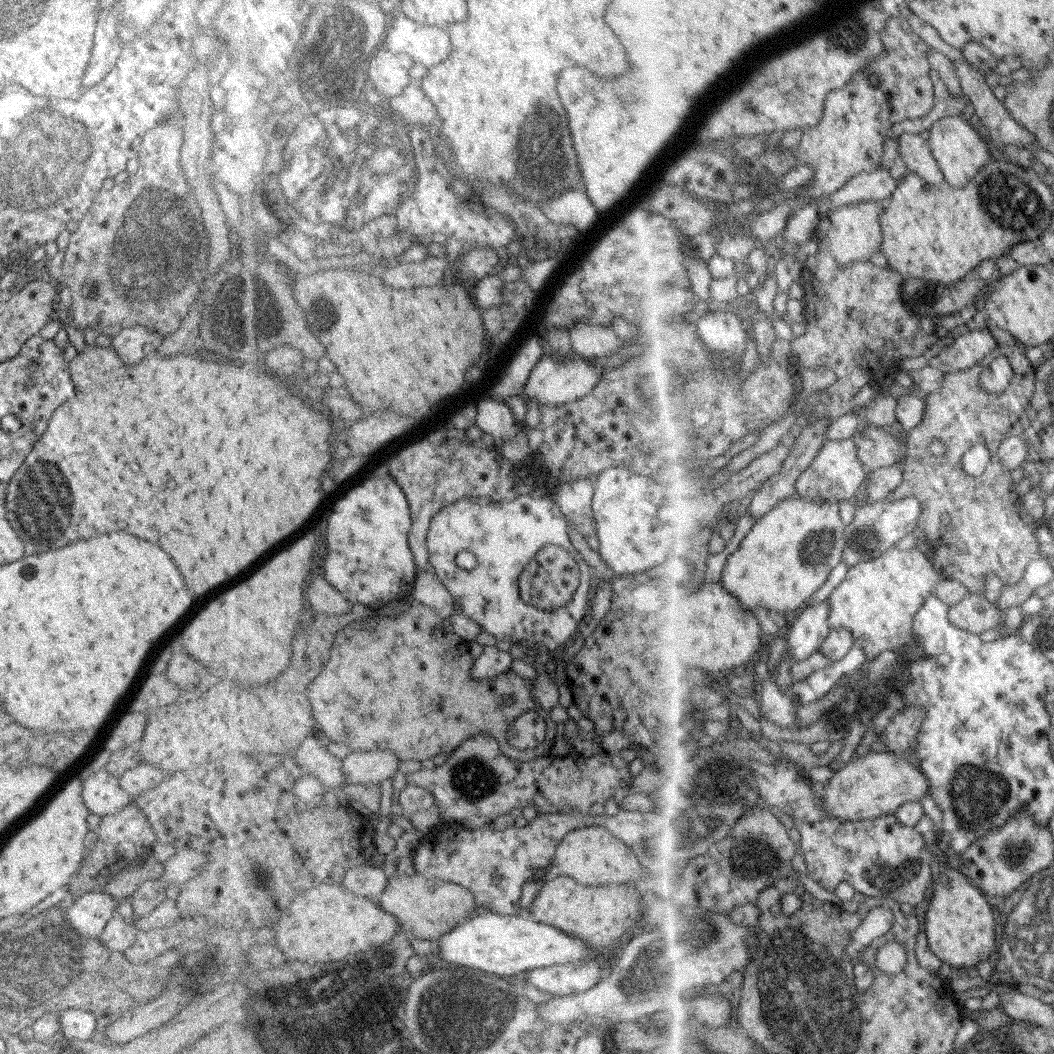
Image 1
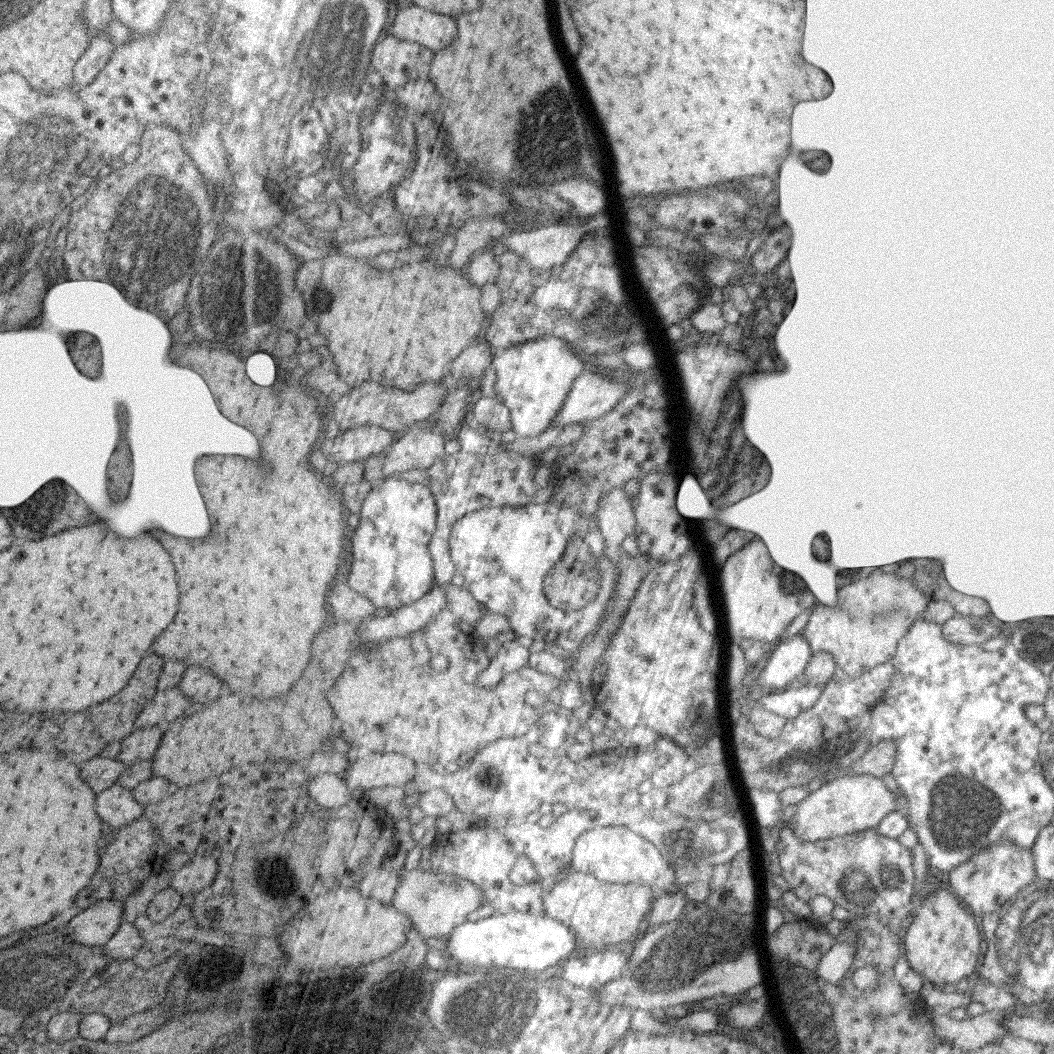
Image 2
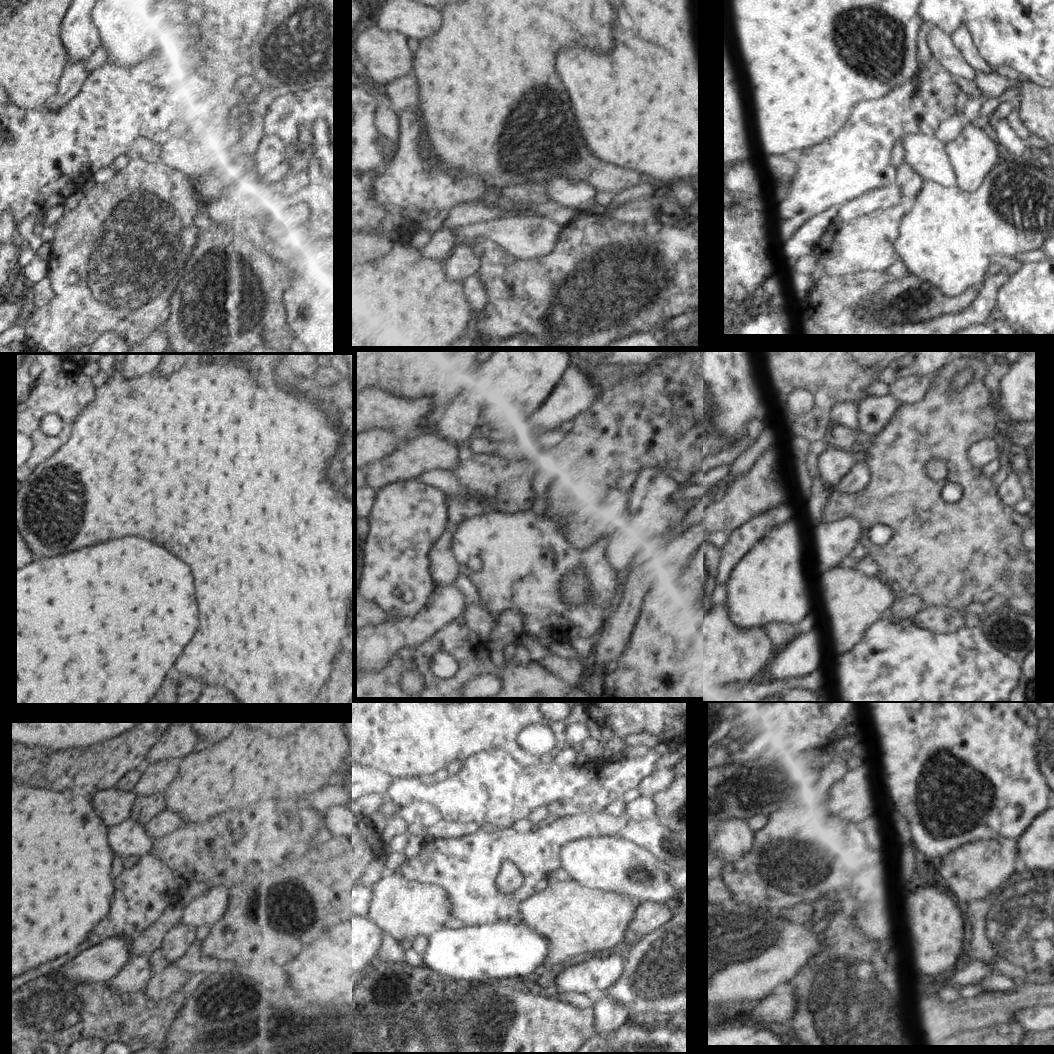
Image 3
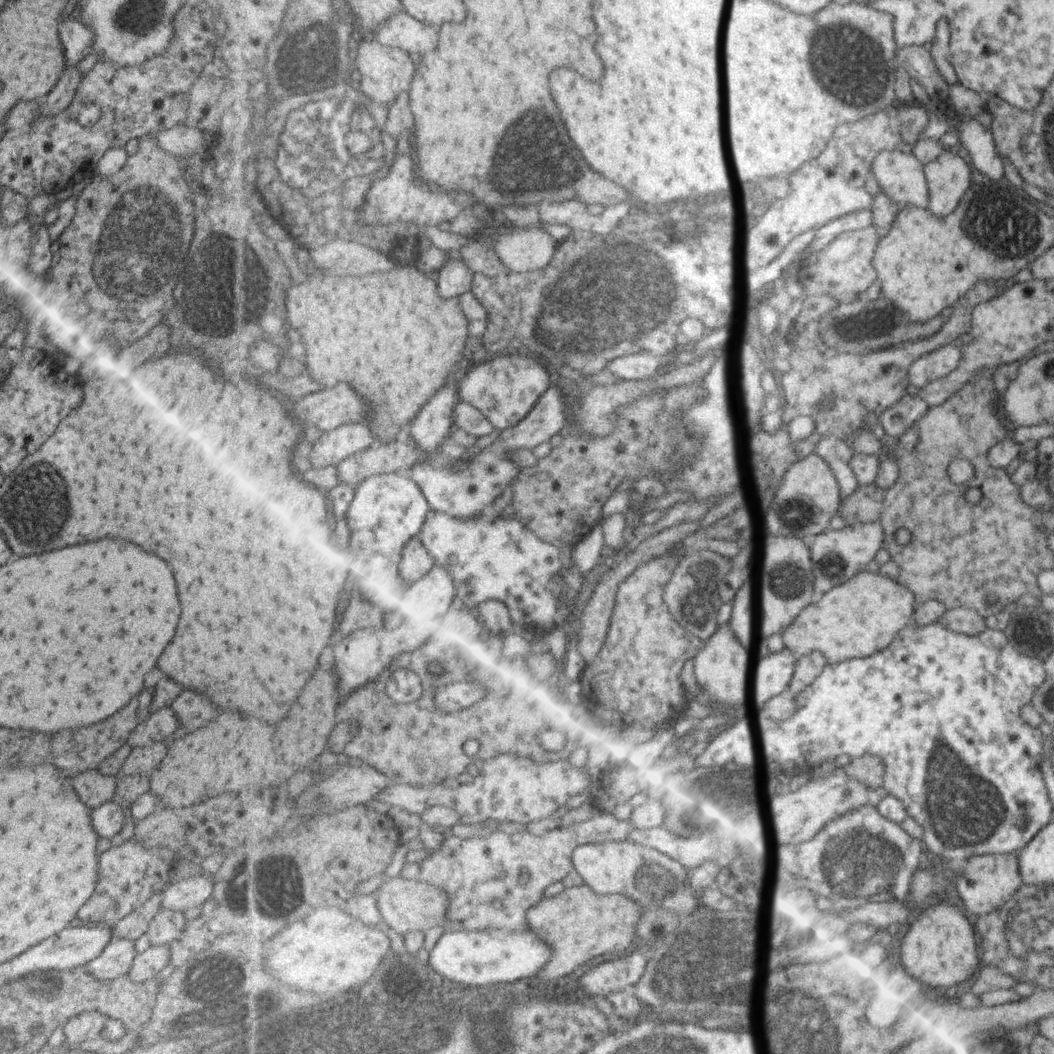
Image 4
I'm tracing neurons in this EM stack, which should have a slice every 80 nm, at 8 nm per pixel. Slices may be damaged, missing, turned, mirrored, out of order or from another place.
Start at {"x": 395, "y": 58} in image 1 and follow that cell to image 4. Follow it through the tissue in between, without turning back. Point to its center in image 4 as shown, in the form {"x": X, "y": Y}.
{"x": 386, "y": 72}

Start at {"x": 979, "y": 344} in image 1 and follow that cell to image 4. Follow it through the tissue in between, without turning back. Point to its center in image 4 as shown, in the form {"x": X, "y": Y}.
{"x": 941, "y": 362}

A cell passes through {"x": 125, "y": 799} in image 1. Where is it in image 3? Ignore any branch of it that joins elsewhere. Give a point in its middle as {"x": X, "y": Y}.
{"x": 128, "y": 839}

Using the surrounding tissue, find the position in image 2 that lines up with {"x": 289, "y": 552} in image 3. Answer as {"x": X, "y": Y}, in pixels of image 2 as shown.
{"x": 268, "y": 540}

